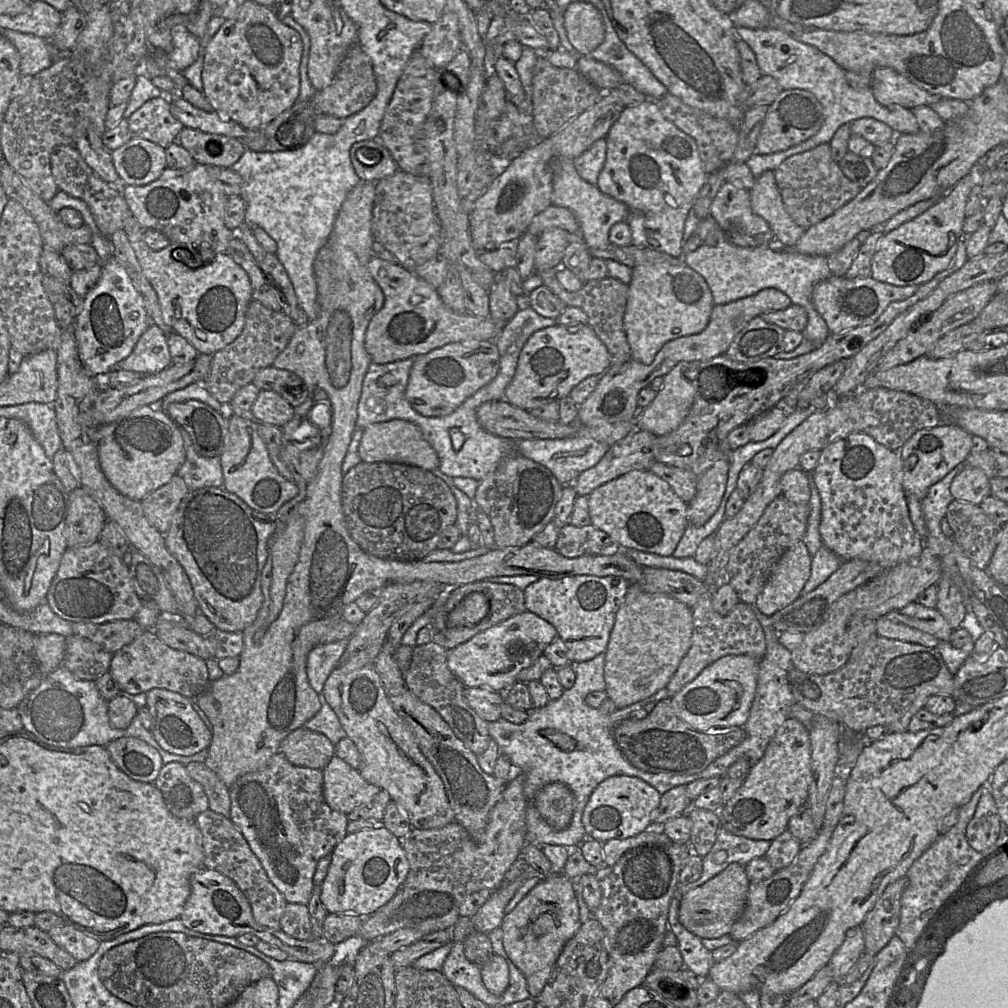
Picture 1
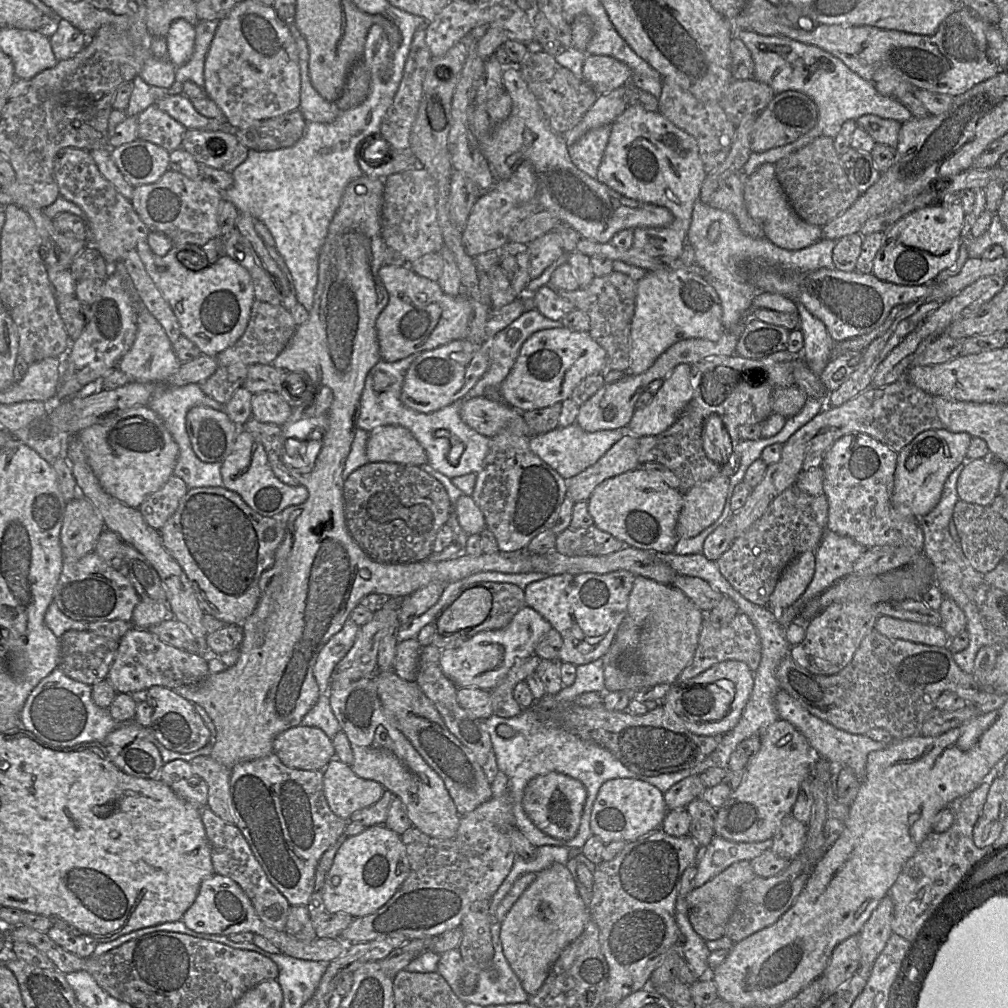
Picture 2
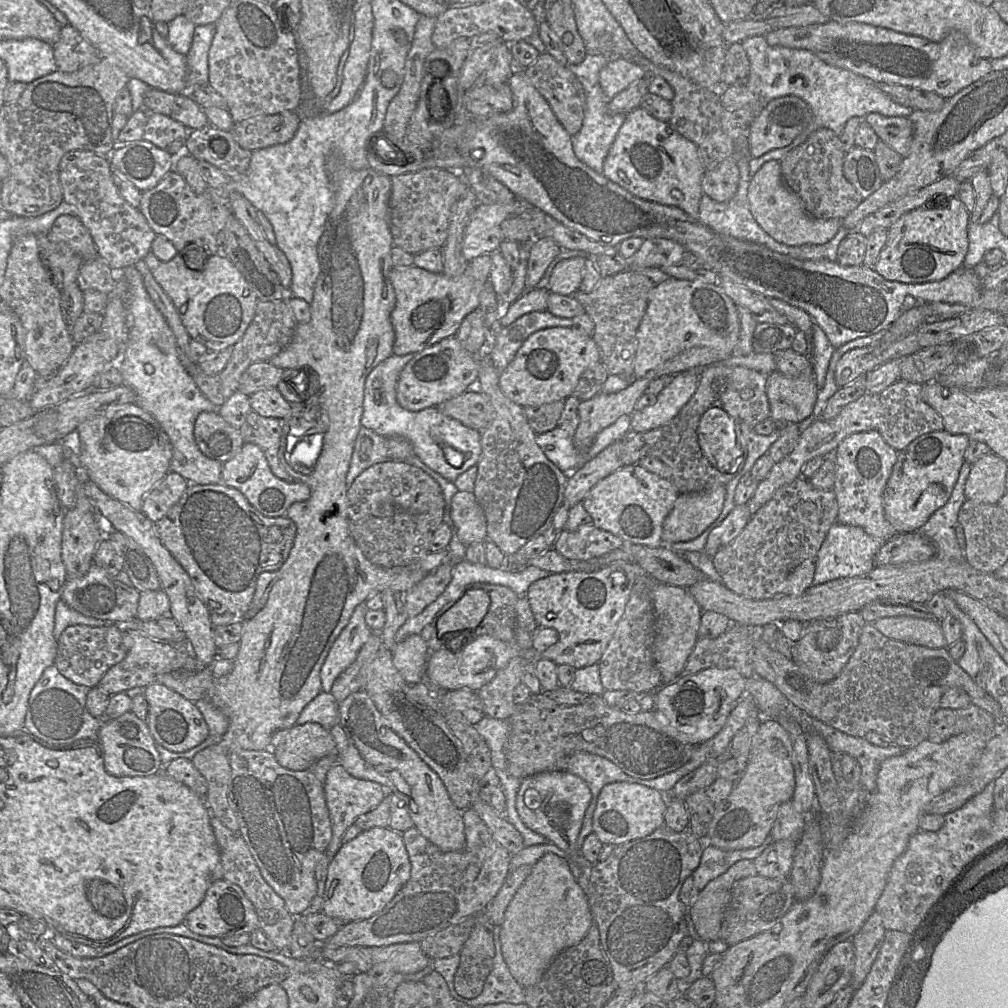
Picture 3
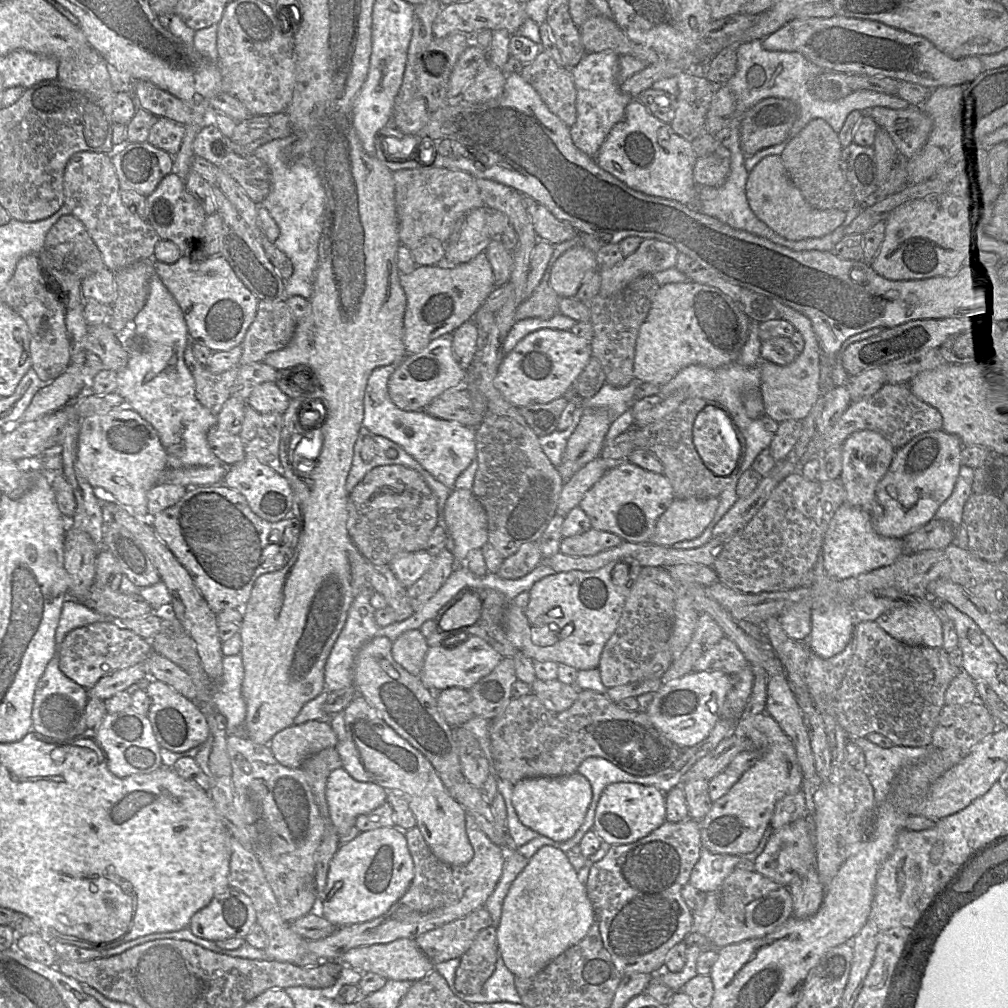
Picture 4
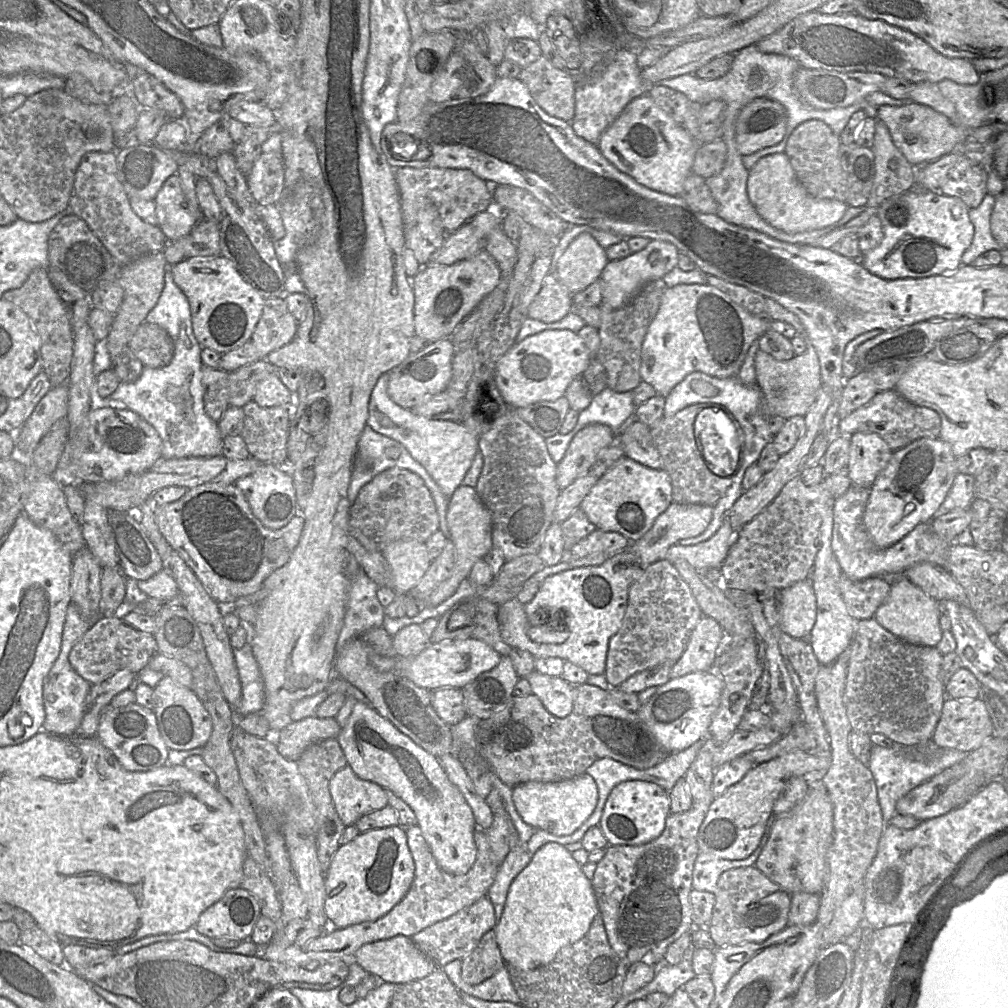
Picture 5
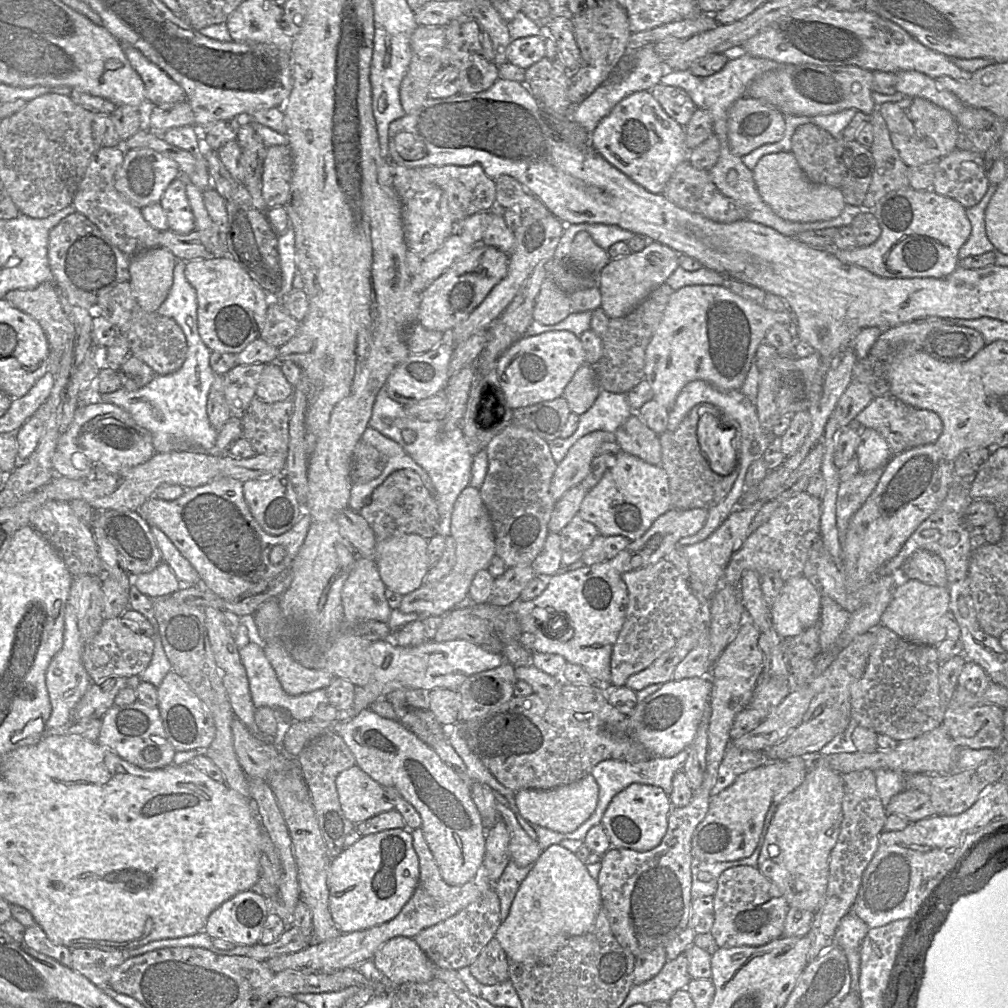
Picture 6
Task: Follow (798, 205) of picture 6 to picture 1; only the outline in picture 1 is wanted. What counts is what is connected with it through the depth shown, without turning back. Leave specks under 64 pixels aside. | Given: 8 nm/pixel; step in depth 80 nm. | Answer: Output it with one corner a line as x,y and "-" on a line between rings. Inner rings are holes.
766,170
757,177
753,187
749,190
749,195
752,211
767,221
773,231
774,240
777,240
784,246
785,249
783,250
794,250
805,229
797,225
787,213
776,184
774,172

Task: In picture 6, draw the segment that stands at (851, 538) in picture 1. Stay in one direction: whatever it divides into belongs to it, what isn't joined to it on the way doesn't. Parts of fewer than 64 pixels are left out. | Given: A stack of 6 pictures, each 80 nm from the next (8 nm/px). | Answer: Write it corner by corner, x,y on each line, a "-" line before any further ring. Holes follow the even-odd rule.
863,428
860,430
860,442
855,452
859,472
866,473
878,468
884,468
892,457
886,440
875,430

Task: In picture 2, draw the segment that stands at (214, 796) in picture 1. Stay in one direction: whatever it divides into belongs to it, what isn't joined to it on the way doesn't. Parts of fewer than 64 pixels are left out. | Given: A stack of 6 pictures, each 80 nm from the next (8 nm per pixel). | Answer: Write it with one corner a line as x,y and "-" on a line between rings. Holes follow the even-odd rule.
210,755
197,756
189,764
192,772
207,783
207,807
225,822
235,825
229,785
231,770

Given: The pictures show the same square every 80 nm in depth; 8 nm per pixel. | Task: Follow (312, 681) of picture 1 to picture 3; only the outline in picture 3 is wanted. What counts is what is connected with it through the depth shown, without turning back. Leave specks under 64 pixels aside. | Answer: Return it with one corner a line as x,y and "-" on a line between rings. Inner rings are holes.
365,602
354,609
349,622
331,646
320,670
323,692
330,692
335,679
349,667
366,643
372,630
365,622

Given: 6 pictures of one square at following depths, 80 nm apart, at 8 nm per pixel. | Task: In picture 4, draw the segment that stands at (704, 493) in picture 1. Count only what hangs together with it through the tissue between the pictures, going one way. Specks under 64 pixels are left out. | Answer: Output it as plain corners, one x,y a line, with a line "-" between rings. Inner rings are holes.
719,497
675,499
658,518
651,544
673,546
700,537
713,520

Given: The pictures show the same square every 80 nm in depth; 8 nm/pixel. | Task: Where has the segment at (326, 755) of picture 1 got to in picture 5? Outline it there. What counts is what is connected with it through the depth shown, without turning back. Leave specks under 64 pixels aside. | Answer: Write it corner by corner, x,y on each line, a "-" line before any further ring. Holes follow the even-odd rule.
306,717
291,722
280,730
276,749
287,760
296,762
311,744
329,738
337,738
341,727
335,718

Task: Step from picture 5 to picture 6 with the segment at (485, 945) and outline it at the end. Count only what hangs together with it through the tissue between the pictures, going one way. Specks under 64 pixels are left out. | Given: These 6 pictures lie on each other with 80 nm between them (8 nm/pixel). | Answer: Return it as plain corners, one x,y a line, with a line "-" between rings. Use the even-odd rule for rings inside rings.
496,937
482,949
469,969
482,984
498,984
509,979
509,959

